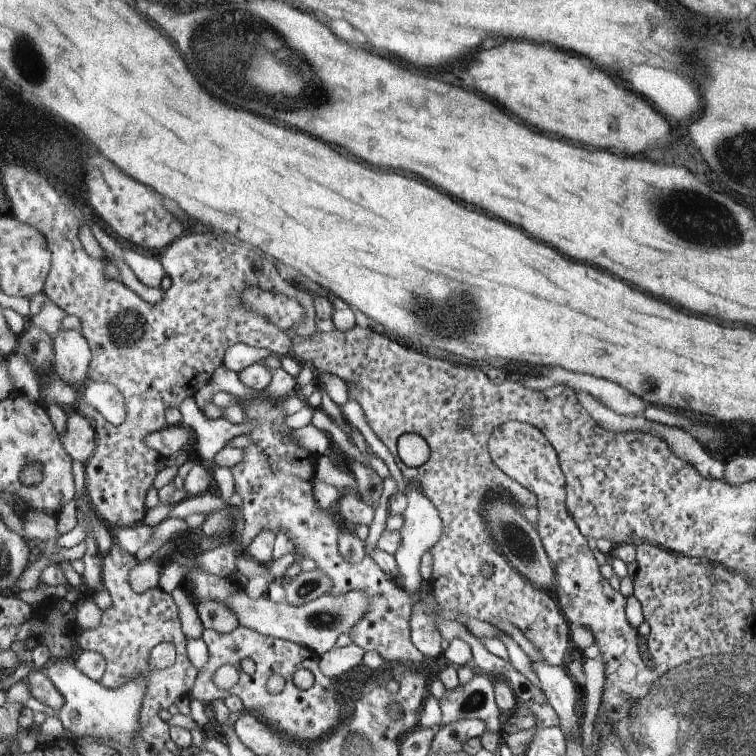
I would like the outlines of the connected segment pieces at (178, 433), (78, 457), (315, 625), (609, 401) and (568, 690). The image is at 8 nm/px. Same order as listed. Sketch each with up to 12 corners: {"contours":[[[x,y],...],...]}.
{"contours":[[[168,426],[145,438],[163,458],[193,441],[194,428]],[[67,414],[62,441],[85,465],[95,452],[88,414]],[[243,588],[241,625],[320,656],[370,611],[359,589],[293,606]],[[555,368],[551,376],[523,376],[545,391],[554,384],[599,398],[617,414],[641,415],[649,403],[603,378]],[[533,662],[567,736],[580,736],[579,685],[566,665]]]}

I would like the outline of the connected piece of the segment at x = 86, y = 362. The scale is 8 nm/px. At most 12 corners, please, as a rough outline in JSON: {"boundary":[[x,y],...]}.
{"boundary":[[77,329],[54,335],[52,370],[82,390],[92,347]]}

